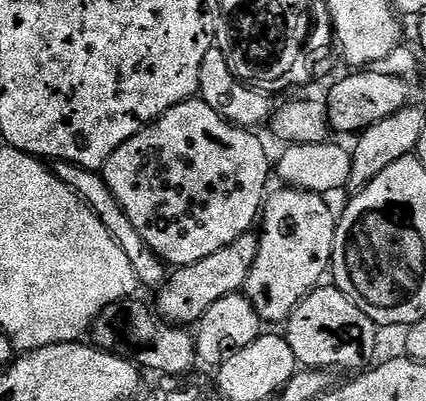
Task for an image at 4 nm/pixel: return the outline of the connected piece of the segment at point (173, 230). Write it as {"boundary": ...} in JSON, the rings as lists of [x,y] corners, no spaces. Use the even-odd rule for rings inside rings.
{"boundary":[[[194,98],[175,105],[171,110],[163,113],[159,119],[145,125],[131,139],[123,142],[123,146],[119,146],[119,150],[115,150],[111,154],[111,158],[107,158],[103,169],[107,186],[115,194],[119,206],[123,206],[127,218],[131,218],[131,224],[135,226],[135,230],[139,230],[139,236],[143,238],[143,242],[147,242],[147,246],[152,248],[155,255],[166,265],[182,268],[188,264],[199,262],[202,258],[215,254],[215,250],[223,250],[223,246],[231,246],[231,242],[235,242],[235,238],[239,238],[243,233],[250,231],[258,223],[267,199],[265,187],[269,184],[269,176],[271,180],[271,156],[269,160],[268,154],[265,153],[264,142],[253,132],[256,131],[225,120],[215,110],[211,110],[211,106],[206,100]]]}

